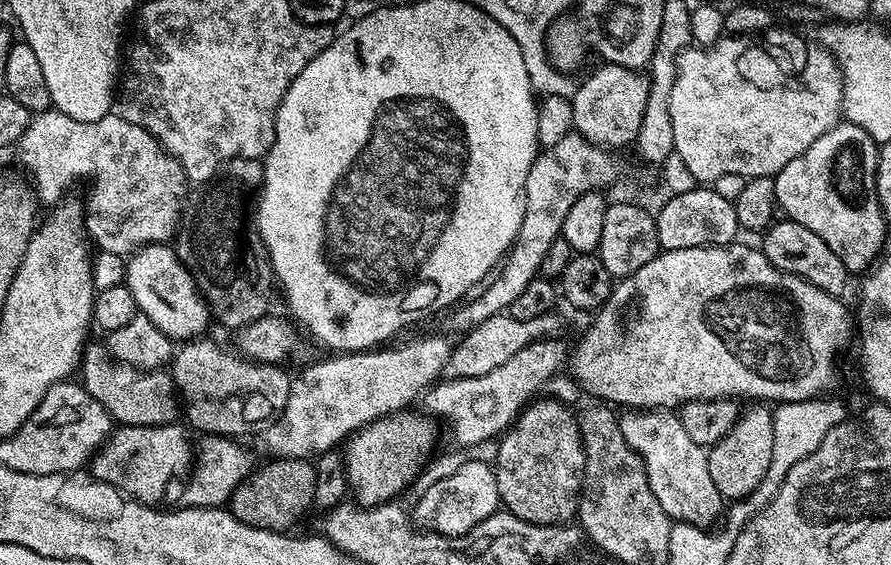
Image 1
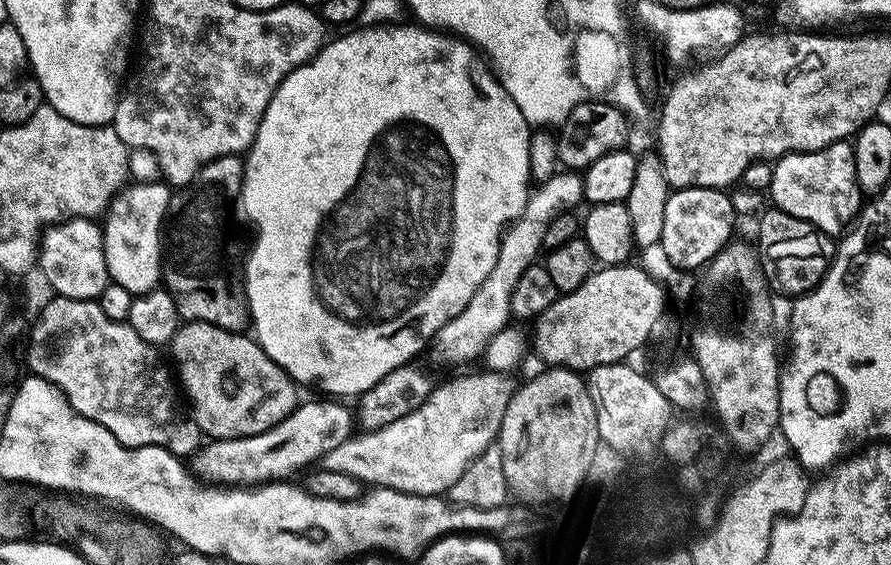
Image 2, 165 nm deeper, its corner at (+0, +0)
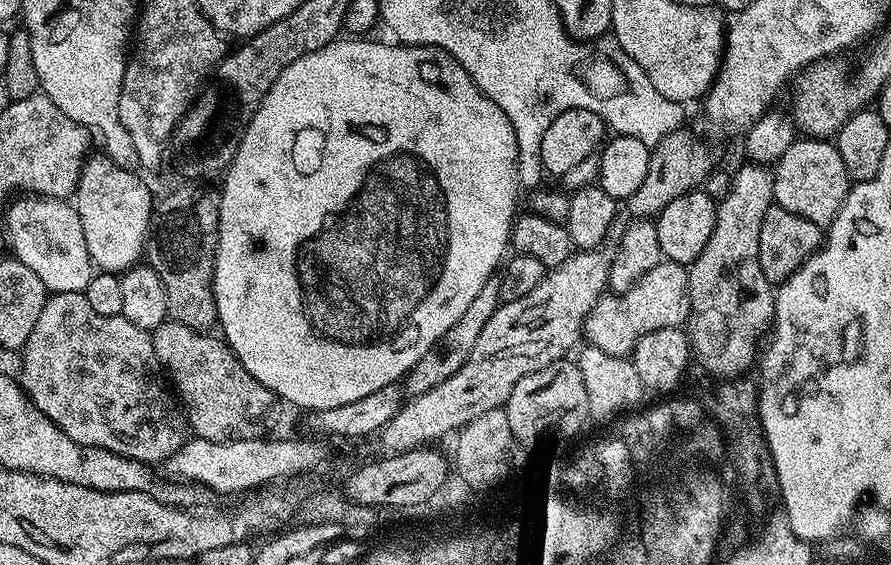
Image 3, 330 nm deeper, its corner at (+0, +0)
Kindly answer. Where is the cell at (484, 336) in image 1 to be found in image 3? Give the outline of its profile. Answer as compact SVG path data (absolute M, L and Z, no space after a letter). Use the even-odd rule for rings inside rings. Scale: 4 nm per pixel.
M663 259L630 290L601 296L586 318L582 336L588 344L598 346L598 350L606 350L606 354L631 357L638 338L650 334L650 330L687 325L690 309L692 302L688 293L688 268Z

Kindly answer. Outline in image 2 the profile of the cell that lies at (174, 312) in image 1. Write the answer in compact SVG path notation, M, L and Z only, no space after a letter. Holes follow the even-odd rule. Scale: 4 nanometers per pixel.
M159 183L129 187L112 201L102 220L106 266L111 283L126 286L126 290L133 294L153 291L162 280L162 225L173 189L167 183Z

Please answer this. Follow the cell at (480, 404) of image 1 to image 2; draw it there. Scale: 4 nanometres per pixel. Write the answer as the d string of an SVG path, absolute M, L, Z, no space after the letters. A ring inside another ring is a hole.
M491 370L483 371L472 372L469 376L456 376L453 380L446 381L445 384L437 383L426 400L417 409L414 409L412 413L408 413L405 417L398 419L398 422L390 422L390 426L382 426L373 432L360 432L349 436L346 442L342 442L342 446L334 446L334 450L330 450L330 454L322 457L323 468L326 470L338 470L338 474L350 474L350 478L359 480L361 485L364 486L393 488L399 492L409 492L419 496L440 496L447 493L448 489L454 486L454 482L458 482L458 478L462 478L466 466L470 466L470 462L474 458L478 458L478 454L482 454L488 448L493 447L494 441L500 434L502 418L506 414L506 406L510 406L510 398L516 393L518 387L517 381L512 381L513 377L509 373Z

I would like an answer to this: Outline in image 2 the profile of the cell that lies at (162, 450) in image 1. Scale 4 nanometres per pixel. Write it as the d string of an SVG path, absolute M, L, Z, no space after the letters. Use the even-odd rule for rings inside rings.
M320 398L324 400L308 400L305 402L297 403L296 409L285 418L282 422L278 422L278 426L274 426L270 430L266 430L262 434L258 434L257 436L247 436L246 438L234 438L233 440L214 440L209 439L207 443L205 443L199 450L197 450L194 455L191 457L190 460L190 468L193 473L201 481L207 482L209 485L212 486L259 486L262 484L267 484L269 482L280 482L283 481L285 478L292 478L296 471L299 468L307 469L309 466L315 465L317 461L321 459L321 457L325 456L326 454L330 454L330 450L334 450L334 446L342 446L342 442L346 442L348 437L353 435L354 432L354 412L351 407L348 408L346 405L347 403L341 402L339 399L336 398Z

